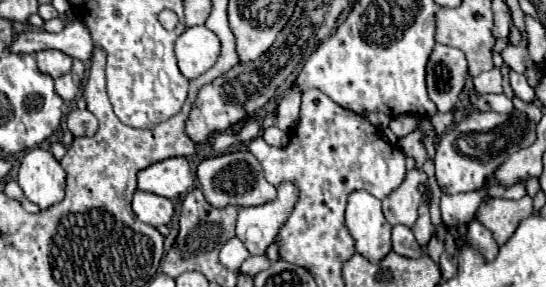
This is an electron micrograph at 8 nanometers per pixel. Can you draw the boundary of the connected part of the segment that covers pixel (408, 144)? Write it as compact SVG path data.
M416 130L398 140L398 146L402 149L402 153L414 157L418 169L422 169L422 165L424 165L426 159L428 159L428 153L426 153L426 147L422 143L422 138L423 133Z

